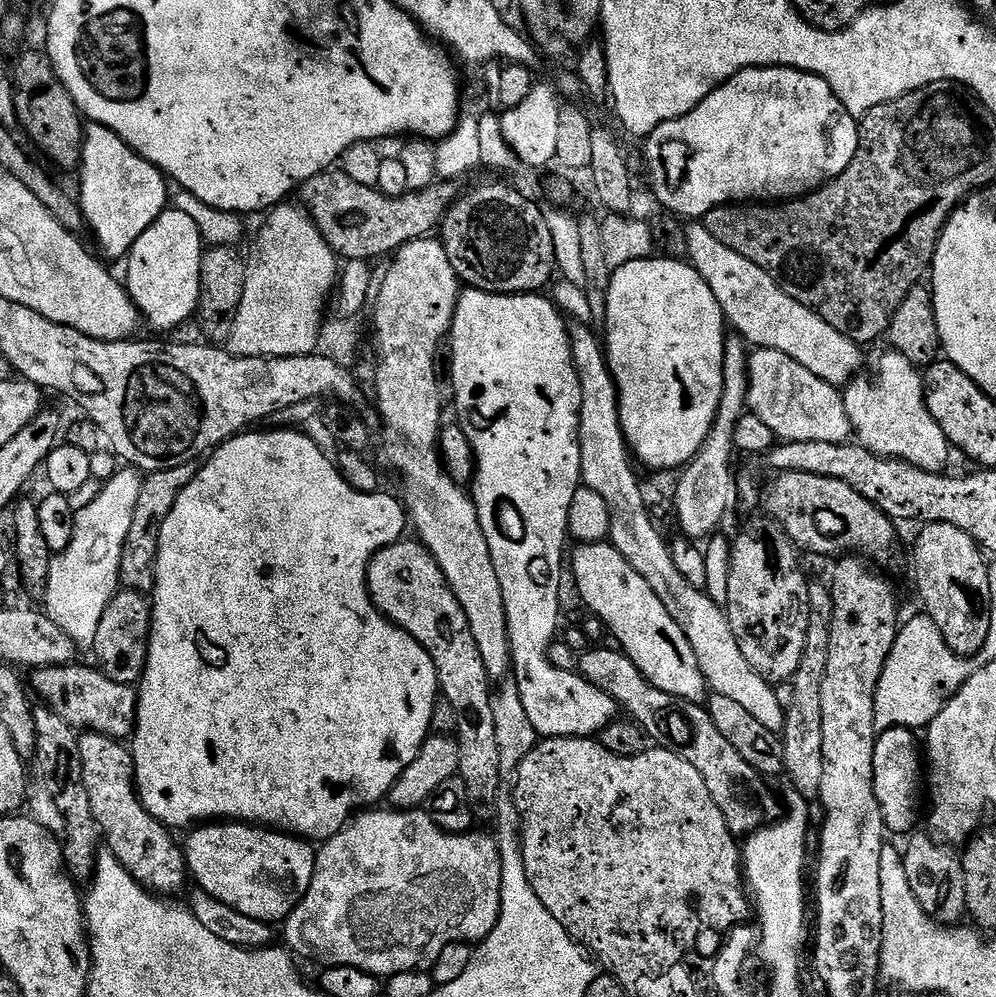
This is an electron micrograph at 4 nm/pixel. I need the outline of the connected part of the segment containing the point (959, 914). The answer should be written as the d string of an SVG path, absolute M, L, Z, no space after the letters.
M927 831L919 832L907 837L908 849L905 847L902 852L910 890L914 890L918 906L922 906L922 910L931 920L945 926L959 925L966 916L966 886L962 886L960 856L952 853L955 851L947 843L933 838Z

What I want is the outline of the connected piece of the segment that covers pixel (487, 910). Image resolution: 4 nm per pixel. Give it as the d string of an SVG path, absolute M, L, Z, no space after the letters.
M376 810L361 811L349 823L348 827L319 845L314 878L310 882L302 902L282 924L284 936L288 939L286 941L287 947L293 953L299 954L301 952L304 956L313 956L316 960L325 960L323 963L328 966L337 964L354 966L358 970L366 970L381 978L391 978L403 972L425 971L429 966L435 964L436 959L442 954L442 950L446 950L446 946L465 942L479 942L487 938L490 930L494 930L494 926L498 922L500 903L502 902L502 862L495 839L491 835L483 836L482 833L476 832L477 830L469 830L459 834L444 832L428 817L427 811L424 810L372 811Z

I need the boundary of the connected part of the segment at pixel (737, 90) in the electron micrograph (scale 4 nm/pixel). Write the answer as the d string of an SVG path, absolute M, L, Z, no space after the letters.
M747 68L738 74L734 74L726 83L719 84L690 114L682 118L674 118L670 122L662 122L662 126L655 128L643 141L644 164L648 167L648 184L656 195L656 200L661 204L661 209L667 210L677 218L702 218L710 210L714 210L723 204L733 202L787 202L798 196L807 196L809 192L833 180L846 166L850 166L850 158L858 150L858 127L857 117L851 116L842 106L842 102L830 90L830 86L822 78L818 78L809 72L800 72L796 68Z

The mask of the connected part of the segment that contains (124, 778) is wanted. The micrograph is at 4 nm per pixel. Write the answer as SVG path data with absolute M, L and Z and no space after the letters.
M84 732L80 736L80 748L90 809L100 826L101 837L106 838L107 851L112 852L145 889L164 898L175 897L172 895L182 891L184 883L190 880L184 849L178 840L176 844L172 837L175 835L154 819L141 802L140 793L136 790L136 767L131 751L121 741L97 732Z

